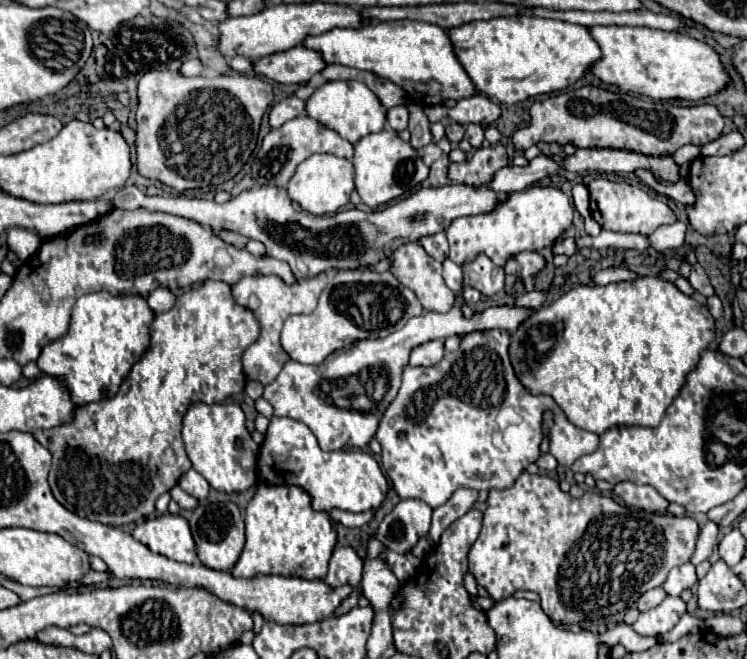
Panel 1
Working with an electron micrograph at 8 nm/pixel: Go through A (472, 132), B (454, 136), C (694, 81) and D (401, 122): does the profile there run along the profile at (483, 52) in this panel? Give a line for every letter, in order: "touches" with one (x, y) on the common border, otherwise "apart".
A: apart
B: apart
C: touches (598, 46)
D: apart

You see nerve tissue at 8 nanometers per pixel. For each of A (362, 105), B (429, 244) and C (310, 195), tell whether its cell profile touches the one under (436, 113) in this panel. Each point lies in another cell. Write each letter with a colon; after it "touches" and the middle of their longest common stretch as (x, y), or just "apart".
A: apart
B: apart
C: apart

